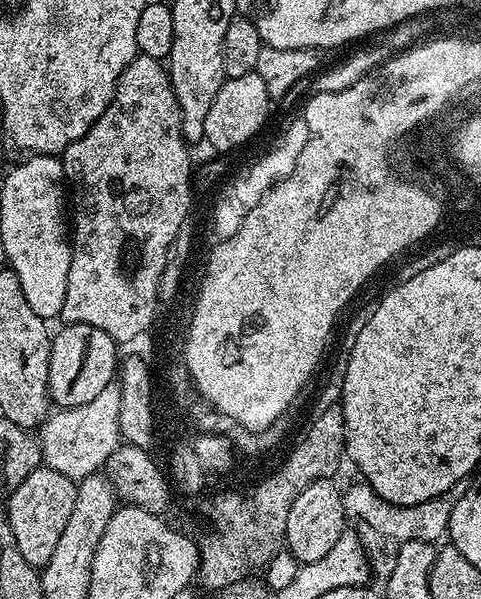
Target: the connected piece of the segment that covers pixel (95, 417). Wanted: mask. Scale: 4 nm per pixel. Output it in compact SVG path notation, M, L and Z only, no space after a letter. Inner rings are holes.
M113 384L103 387L91 403L83 403L79 407L61 409L45 418L36 430L35 436L41 446L41 460L48 468L59 471L59 475L67 475L74 479L90 477L91 474L104 470L109 456L118 445L107 445L107 439L113 439L115 425L105 421L105 409L113 399ZM107 393L107 401L105 399Z

